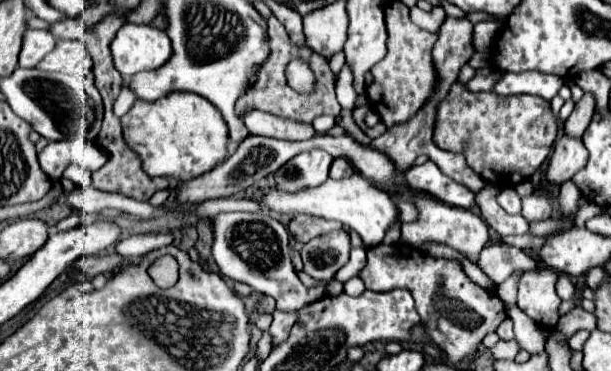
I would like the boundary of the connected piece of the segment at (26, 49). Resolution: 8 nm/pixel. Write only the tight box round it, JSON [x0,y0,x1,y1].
[18,29,56,69]

